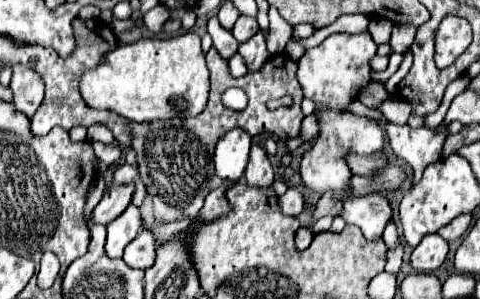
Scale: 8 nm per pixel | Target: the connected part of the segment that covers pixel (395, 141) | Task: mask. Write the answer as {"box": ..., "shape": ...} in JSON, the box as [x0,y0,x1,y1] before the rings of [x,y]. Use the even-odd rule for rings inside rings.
{"box":[385,121,463,186],"shape":[[[459,121],[452,122],[448,128],[440,130],[421,128],[409,128],[409,126],[397,126],[393,122],[385,122],[385,134],[389,138],[389,144],[393,152],[407,160],[407,164],[413,168],[412,186],[419,183],[423,170],[441,158],[443,144],[447,136],[458,133],[463,127]]]}

